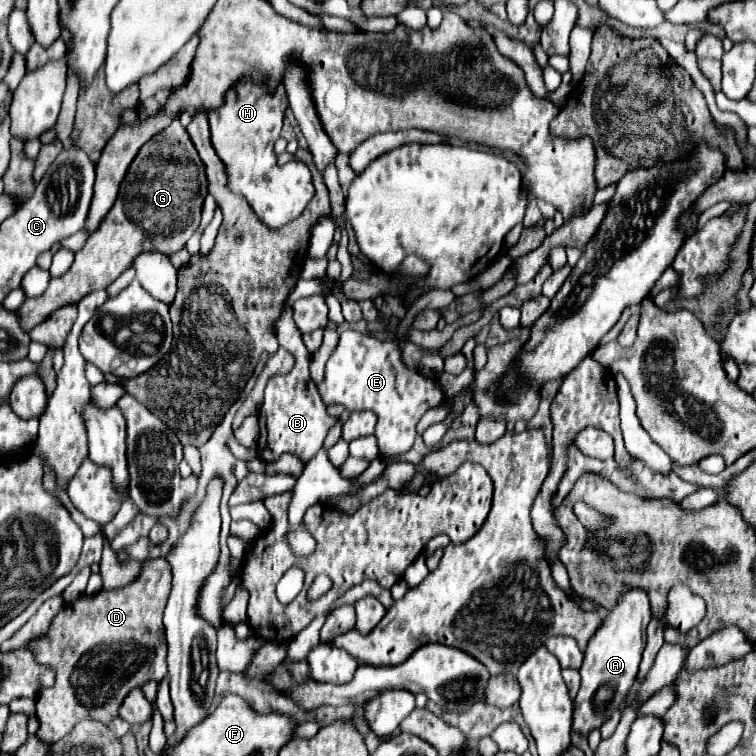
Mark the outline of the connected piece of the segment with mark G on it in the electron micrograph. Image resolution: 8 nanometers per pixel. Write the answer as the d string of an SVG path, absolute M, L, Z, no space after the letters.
M159 156L149 164L139 164L137 168L127 170L113 210L101 220L99 228L89 236L87 244L75 252L73 266L63 276L51 278L45 294L27 298L21 304L19 316L23 328L31 330L59 306L79 302L85 294L107 288L143 250L159 250L167 256L179 252L199 226L201 204L207 194L205 186L207 180L203 164L197 160L175 160Z

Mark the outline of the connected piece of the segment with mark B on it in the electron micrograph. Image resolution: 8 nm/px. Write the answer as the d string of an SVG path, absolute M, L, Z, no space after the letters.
M291 306L283 308L283 314L275 324L275 334L277 334L279 344L283 348L287 348L295 356L297 362L289 374L275 375L267 382L265 400L259 408L259 424L261 424L259 456L265 462L275 462L281 454L291 452L297 458L301 458L303 462L307 462L321 450L329 428L333 428L333 424L337 424L339 418L333 418L327 414L325 404L321 402L321 396L317 392L317 386L313 384L313 380L309 376L311 354L307 352L307 348L301 340L301 332L297 332L297 324L293 324L293 308Z

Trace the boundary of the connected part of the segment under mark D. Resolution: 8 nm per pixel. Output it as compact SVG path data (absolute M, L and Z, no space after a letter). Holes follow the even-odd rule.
M147 558L141 576L119 590L99 590L95 594L83 594L75 602L65 604L61 612L57 612L57 618L53 618L53 624L49 624L45 636L37 636L37 640L29 640L25 644L35 654L35 660L39 664L51 666L57 670L57 680L51 688L43 688L37 698L37 716L41 722L41 728L37 730L37 736L43 742L57 742L63 736L67 736L73 726L83 718L93 718L103 724L109 724L117 716L117 708L121 706L123 698L129 694L131 688L141 686L147 680L161 682L167 674L165 664L165 626L163 626L163 610L171 592L171 568L165 558ZM149 617L157 617L157 622L149 622Z

